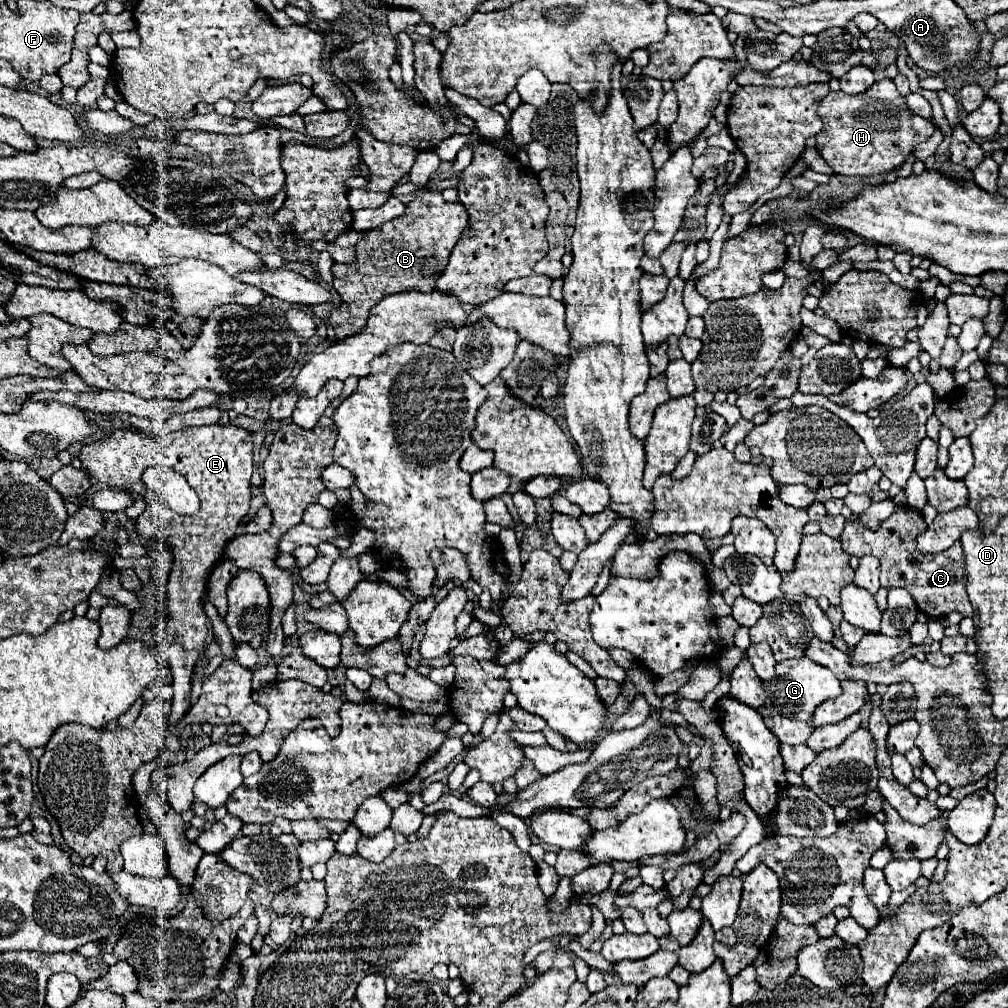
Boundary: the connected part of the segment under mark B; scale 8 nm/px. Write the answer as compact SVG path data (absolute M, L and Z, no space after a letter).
M425 189L421 191L407 207L401 217L395 217L381 227L365 231L365 237L357 243L357 261L351 265L333 265L333 279L335 279L335 291L341 295L341 307L331 313L331 327L337 333L337 339L345 339L351 335L357 335L369 317L369 311L387 295L393 293L405 293L405 291L421 291L429 293L433 291L433 285L441 271L445 269L451 249L461 237L461 231L467 225L467 211L461 203L447 203L439 191Z

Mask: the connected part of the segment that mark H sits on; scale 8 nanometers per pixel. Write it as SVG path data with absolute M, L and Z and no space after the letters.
M891 79L877 81L861 95L831 91L819 103L819 115L825 127L817 135L817 151L831 165L831 169L841 175L869 177L893 171L901 167L907 155L911 155L915 147L929 139L935 131L931 119L917 117L909 111L905 97L895 89Z

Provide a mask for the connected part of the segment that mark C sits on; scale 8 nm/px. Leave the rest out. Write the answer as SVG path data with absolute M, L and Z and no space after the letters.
M899 505L895 513L881 521L877 529L869 529L863 523L847 521L841 535L843 551L847 555L863 557L873 555L881 563L881 587L895 589L903 587L913 597L917 609L931 619L943 619L951 611L959 611L963 617L973 617L973 607L965 593L965 555L961 543L957 541L949 551L939 555L923 555L917 551L917 535L927 527L919 511L907 505Z

